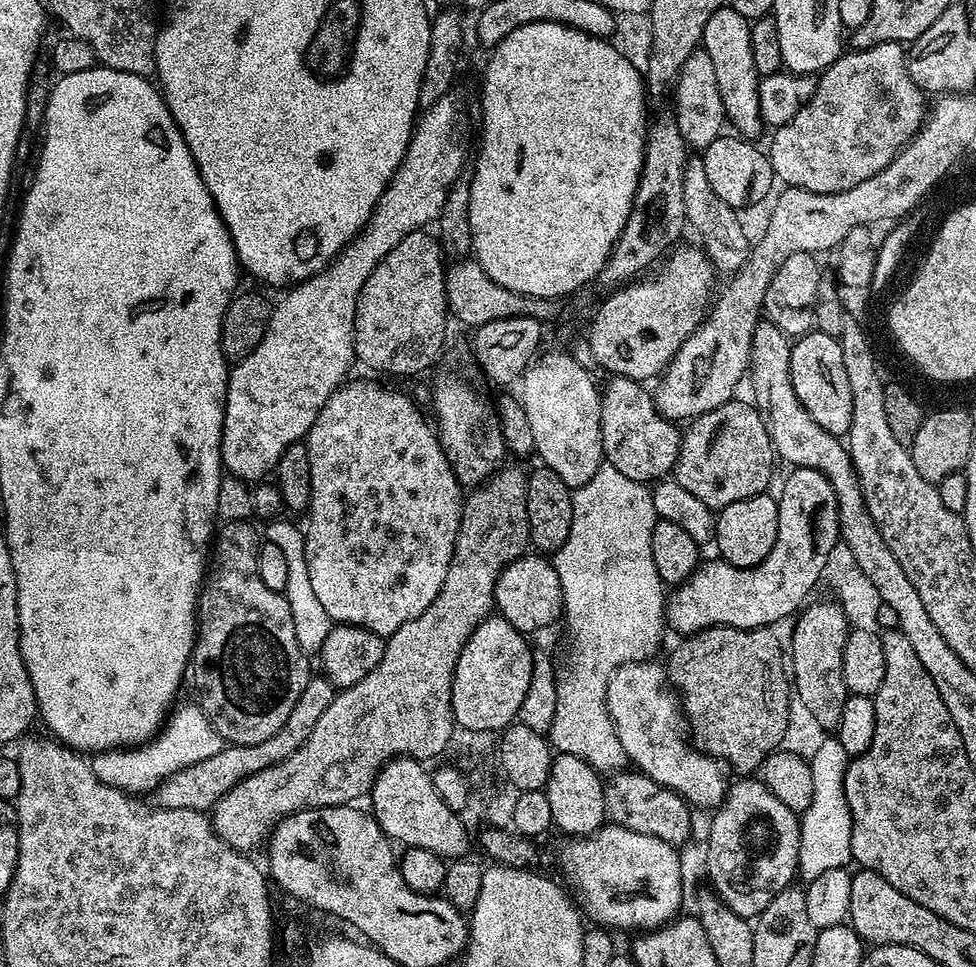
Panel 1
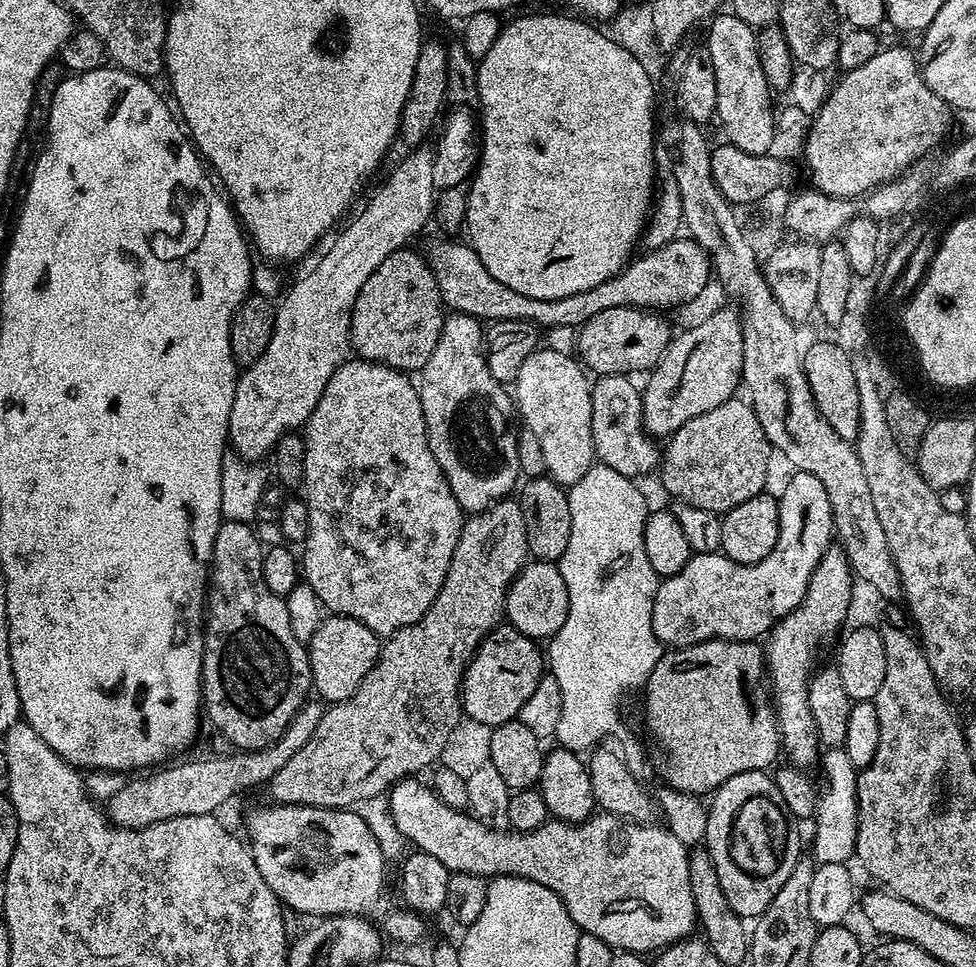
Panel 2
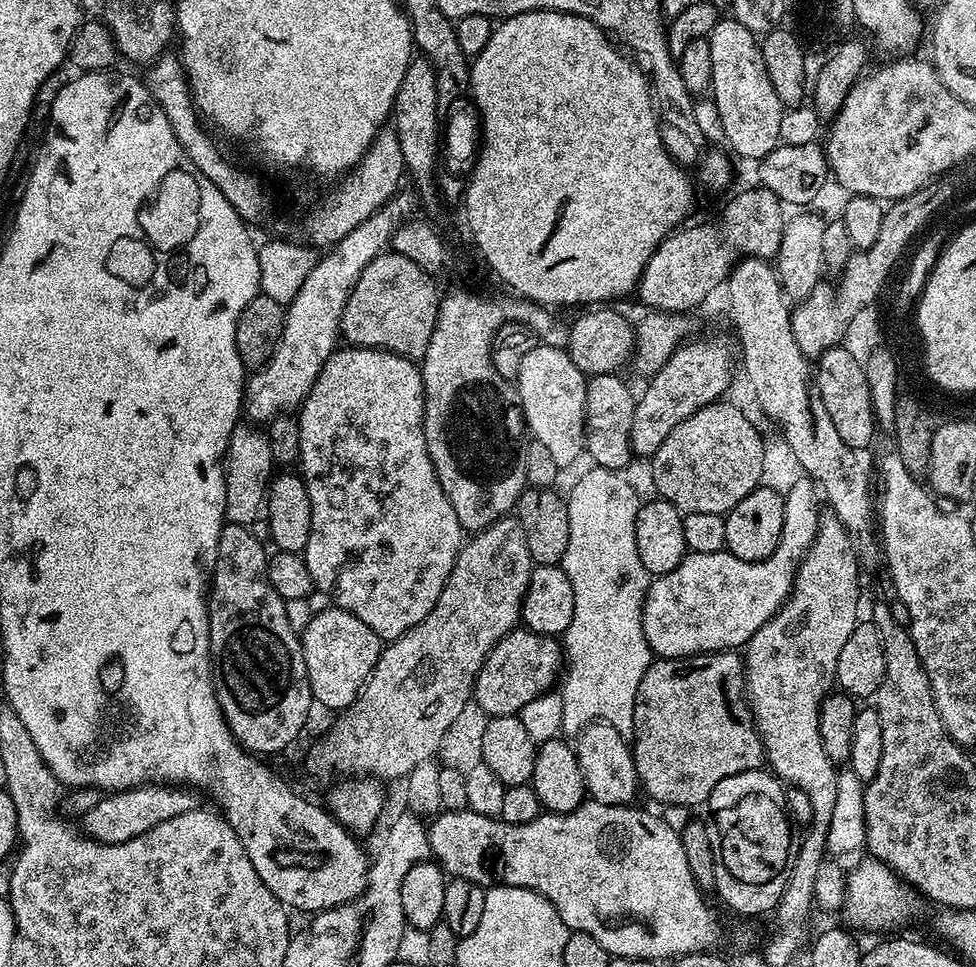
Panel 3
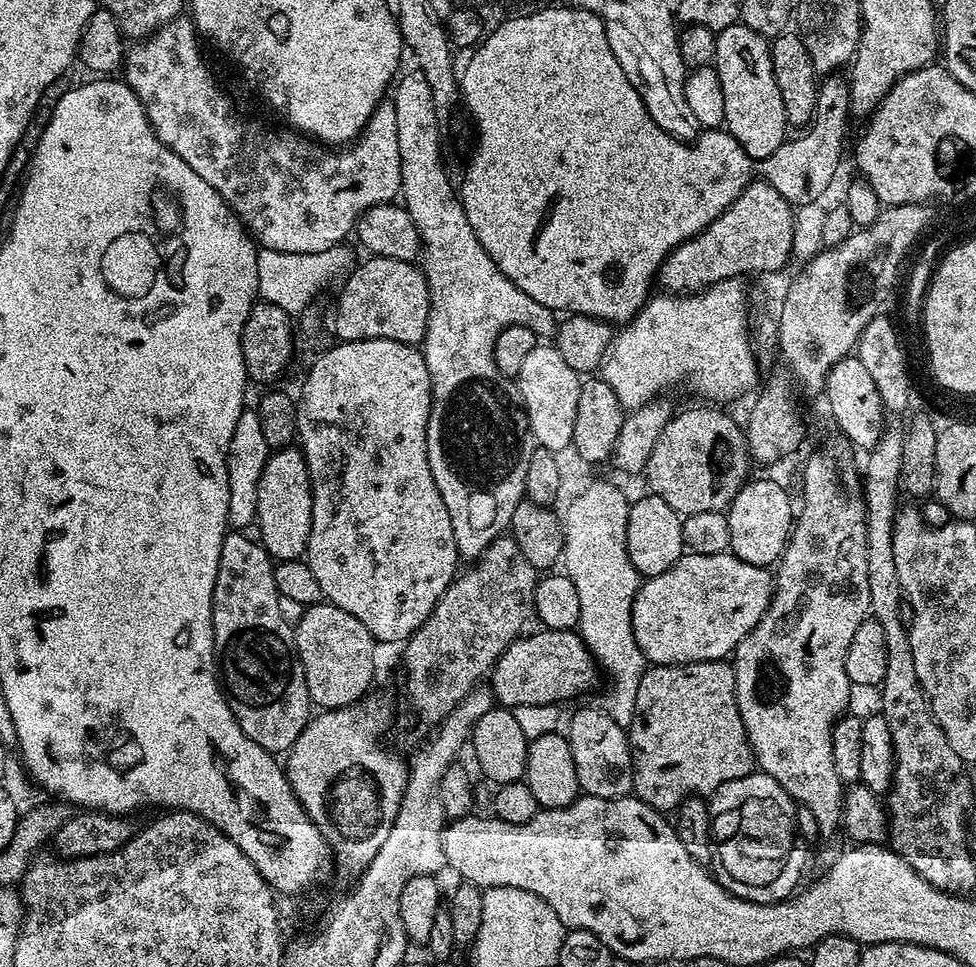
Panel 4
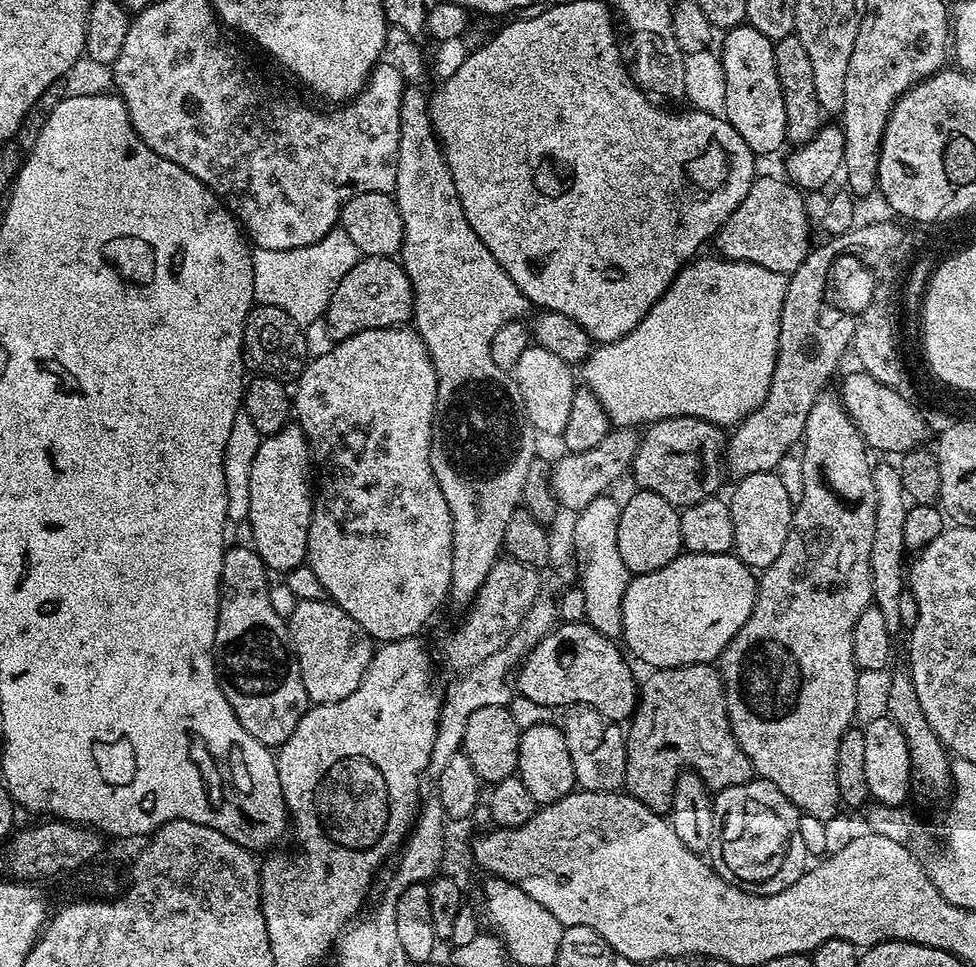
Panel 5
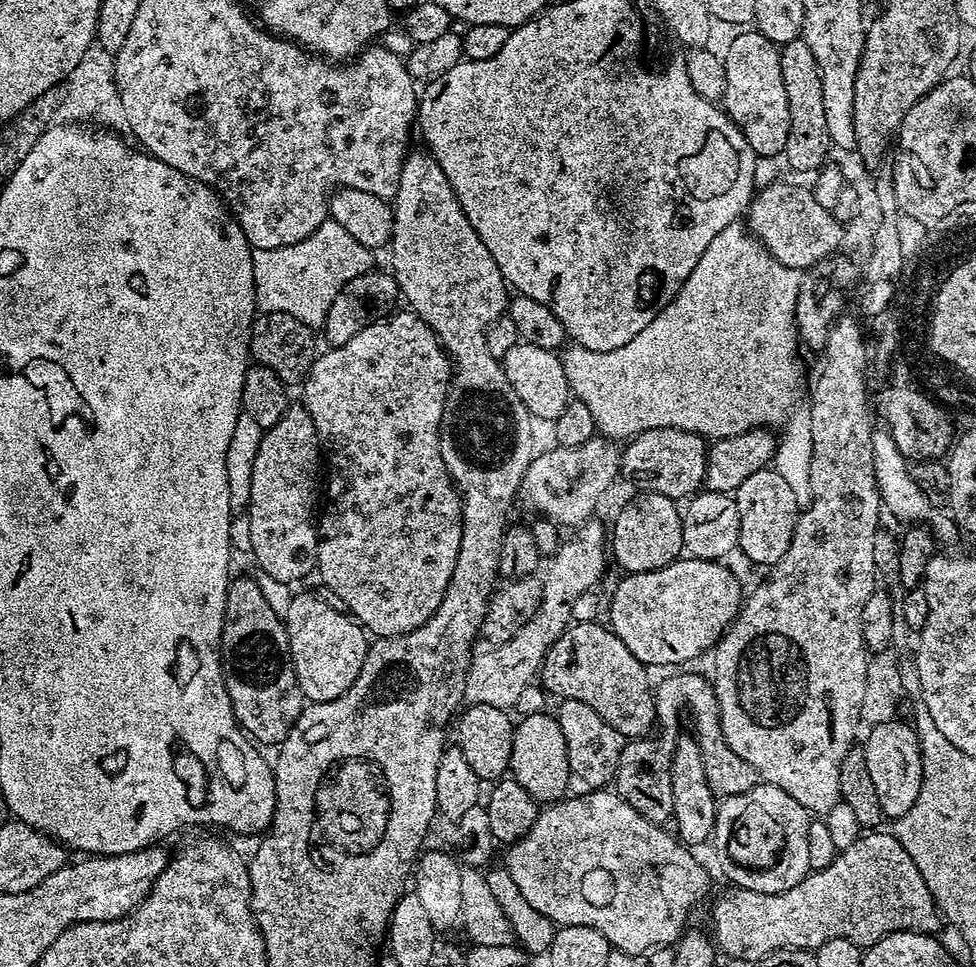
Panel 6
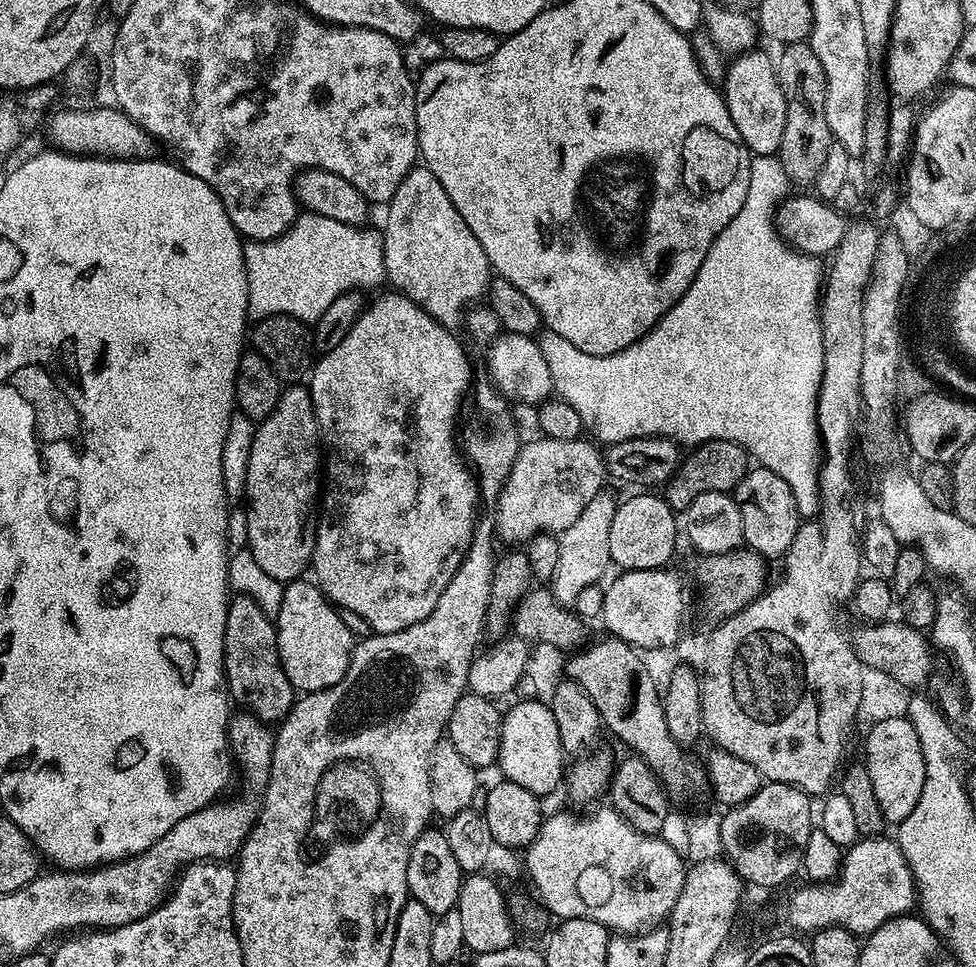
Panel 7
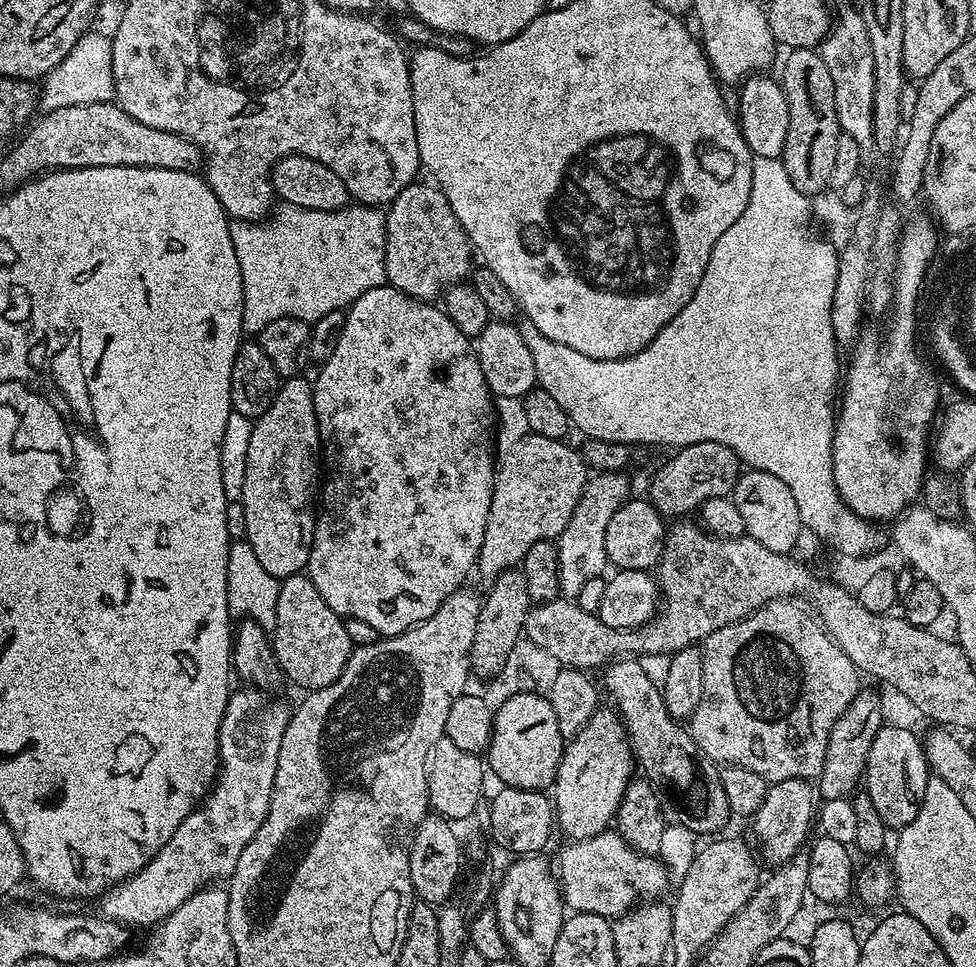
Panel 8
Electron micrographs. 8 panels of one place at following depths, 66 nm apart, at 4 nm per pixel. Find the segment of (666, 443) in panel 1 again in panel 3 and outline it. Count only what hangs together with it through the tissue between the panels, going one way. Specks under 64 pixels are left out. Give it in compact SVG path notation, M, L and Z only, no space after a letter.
M598 374L587 377L586 414L586 452L592 455L591 463L598 468L614 468L624 470L628 459L633 459L632 439L630 430L634 422L634 410L637 397L632 396L628 384L620 374Z

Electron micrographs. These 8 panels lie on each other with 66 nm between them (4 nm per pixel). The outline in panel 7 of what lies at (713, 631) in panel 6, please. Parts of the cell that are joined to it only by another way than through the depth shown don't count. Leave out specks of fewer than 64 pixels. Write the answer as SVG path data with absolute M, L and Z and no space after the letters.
M667 567L654 570L621 571L620 577L604 588L602 622L611 635L637 650L668 648L680 640L684 619L688 616L688 588L676 572Z

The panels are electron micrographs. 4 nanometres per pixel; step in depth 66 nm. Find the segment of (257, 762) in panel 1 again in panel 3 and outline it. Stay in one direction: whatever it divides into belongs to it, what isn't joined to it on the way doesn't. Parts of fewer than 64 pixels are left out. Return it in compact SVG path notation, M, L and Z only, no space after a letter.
M141 784L139 788L108 794L98 802L98 806L94 806L94 810L83 813L82 831L103 844L130 842L130 838L138 838L154 826L170 822L170 818L178 818L178 814L186 814L197 808L196 796L197 793L187 787L170 784Z

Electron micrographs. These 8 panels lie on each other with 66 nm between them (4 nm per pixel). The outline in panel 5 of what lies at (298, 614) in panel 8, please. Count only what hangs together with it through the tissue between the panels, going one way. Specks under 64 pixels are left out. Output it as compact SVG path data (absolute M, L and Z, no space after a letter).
M326 599L322 602L306 602L297 600L294 606L294 614L287 617L288 636L292 639L292 652L296 656L296 661L302 674L302 686L306 686L306 694L312 704L329 704L330 702L342 702L342 698L350 698L354 690L362 682L366 670L372 661L374 651L374 641L372 637L346 614L331 600Z

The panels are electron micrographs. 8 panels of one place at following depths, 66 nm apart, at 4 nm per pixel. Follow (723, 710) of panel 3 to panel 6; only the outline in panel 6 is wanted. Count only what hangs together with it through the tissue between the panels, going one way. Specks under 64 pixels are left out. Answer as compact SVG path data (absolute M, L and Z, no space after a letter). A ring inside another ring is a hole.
M676 670L673 676L665 678L654 688L656 697L656 723L660 733L649 734L643 738L632 738L625 743L622 754L618 758L618 770L614 781L614 790L626 803L634 808L642 818L661 826L672 820L672 787L670 786L670 766L672 752L676 748L676 737L682 731L680 711L689 708L692 720L696 723L694 735L700 742L702 758L709 774L720 775L718 792L721 797L734 794L746 794L758 783L758 769L750 766L730 746L726 746L726 738L720 725L720 703L712 689L712 681L707 675L699 676L696 672ZM667 822L667 823L666 823Z

